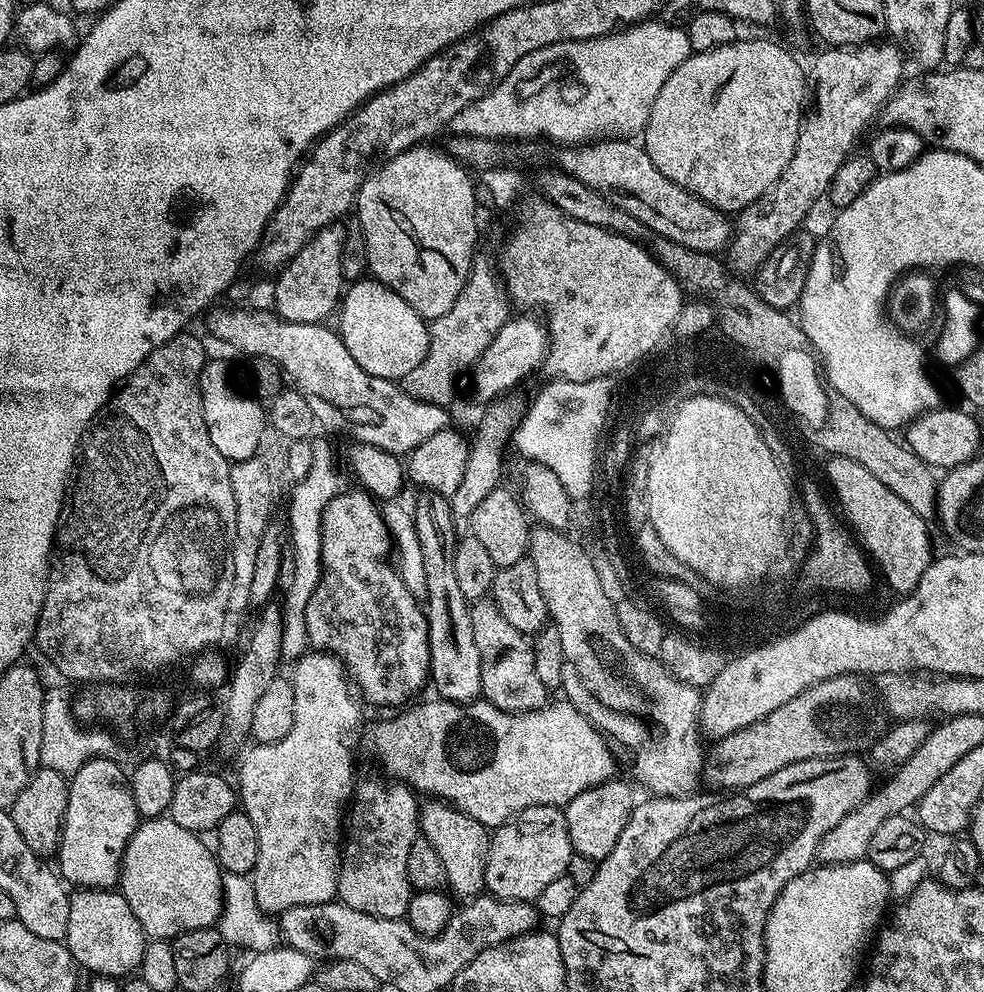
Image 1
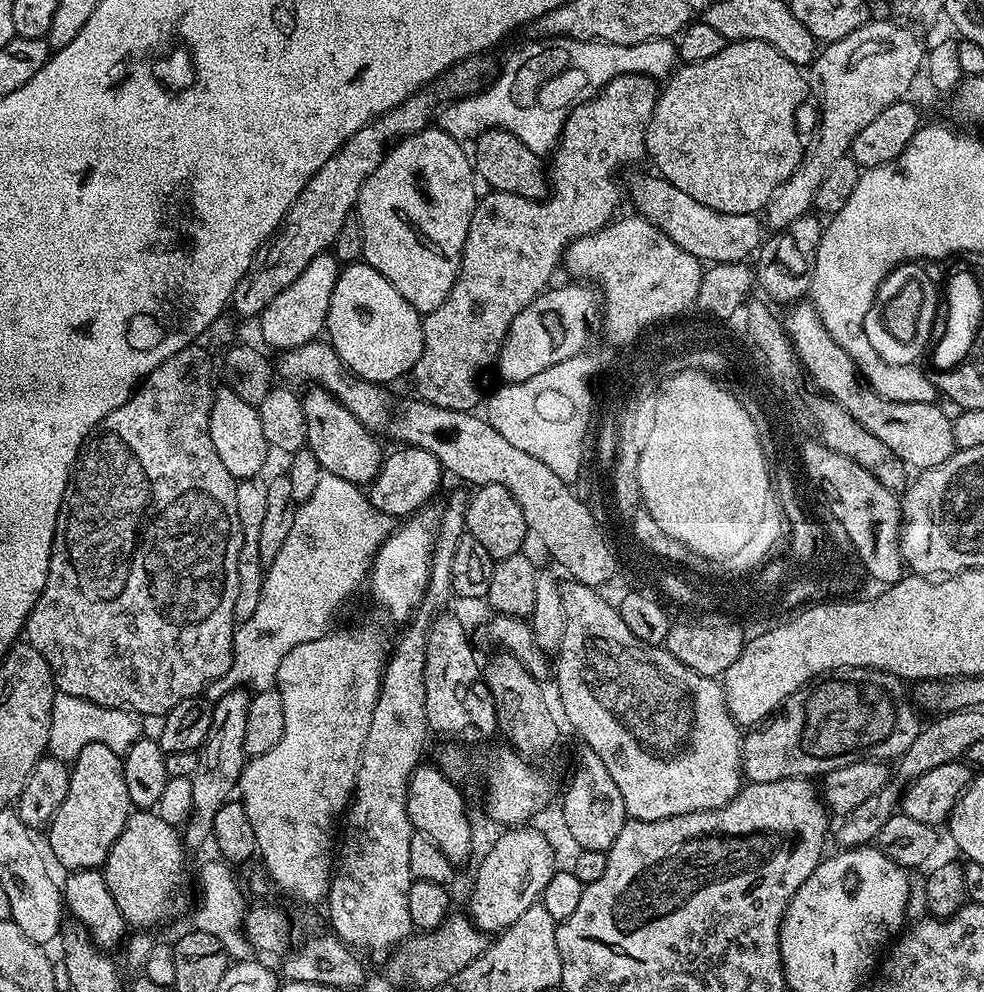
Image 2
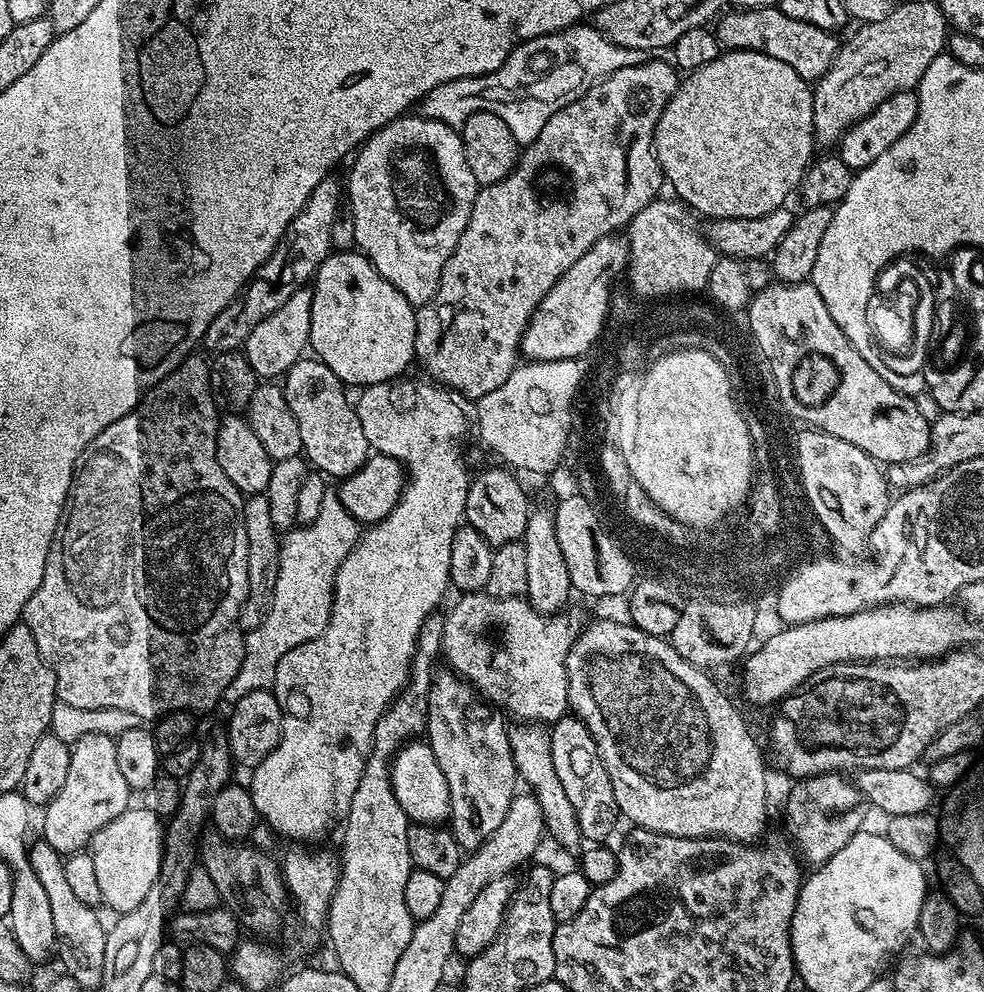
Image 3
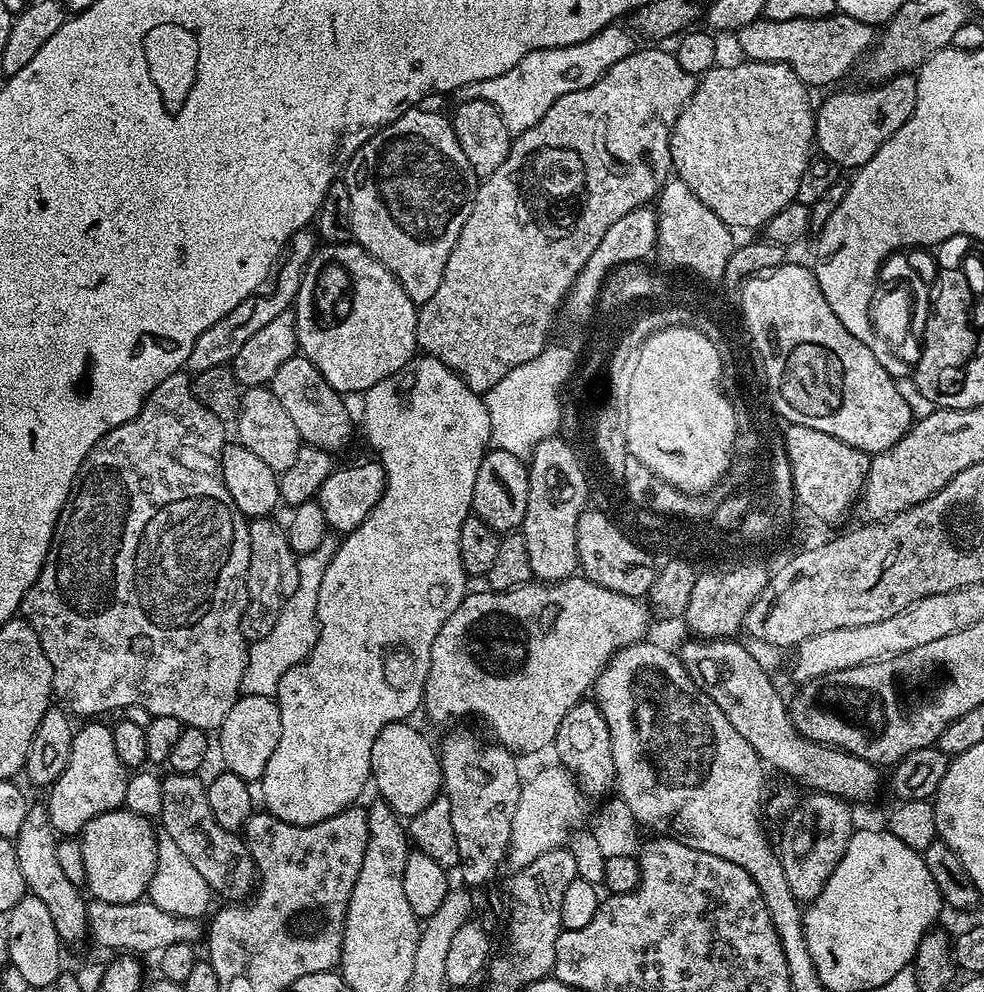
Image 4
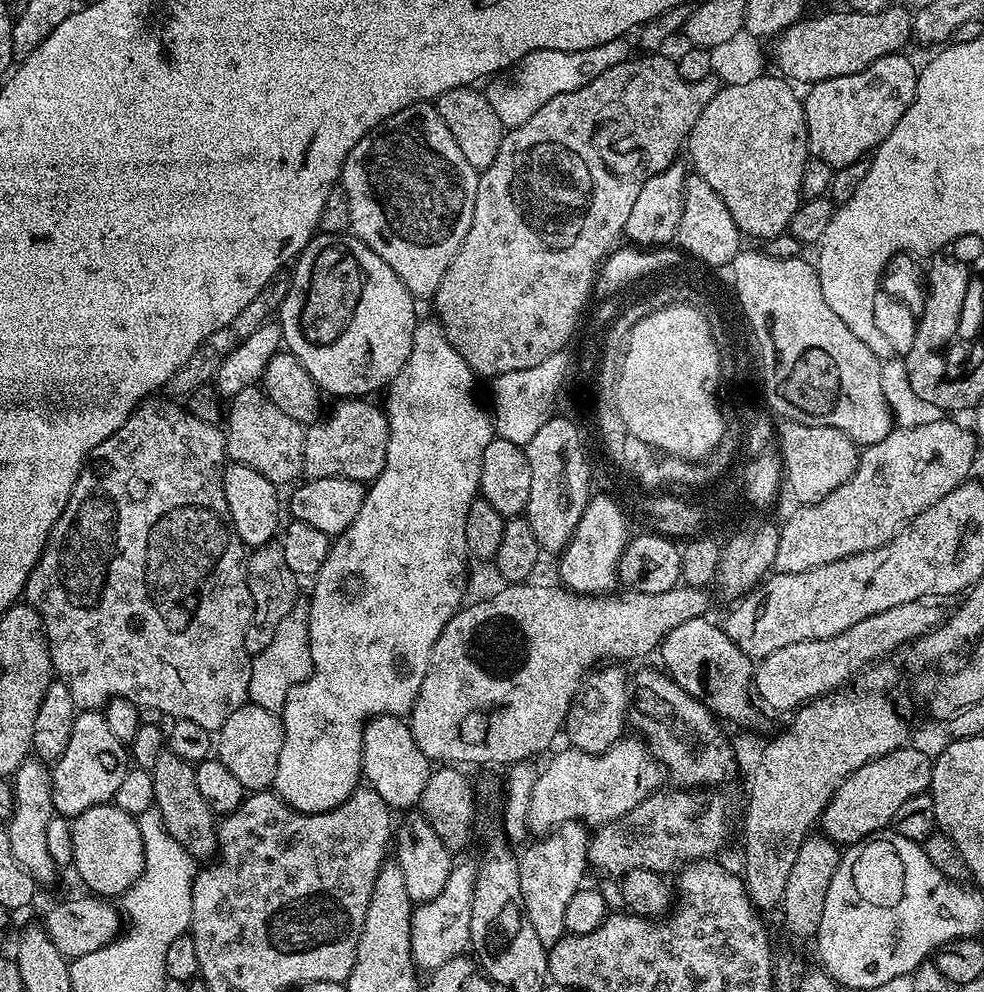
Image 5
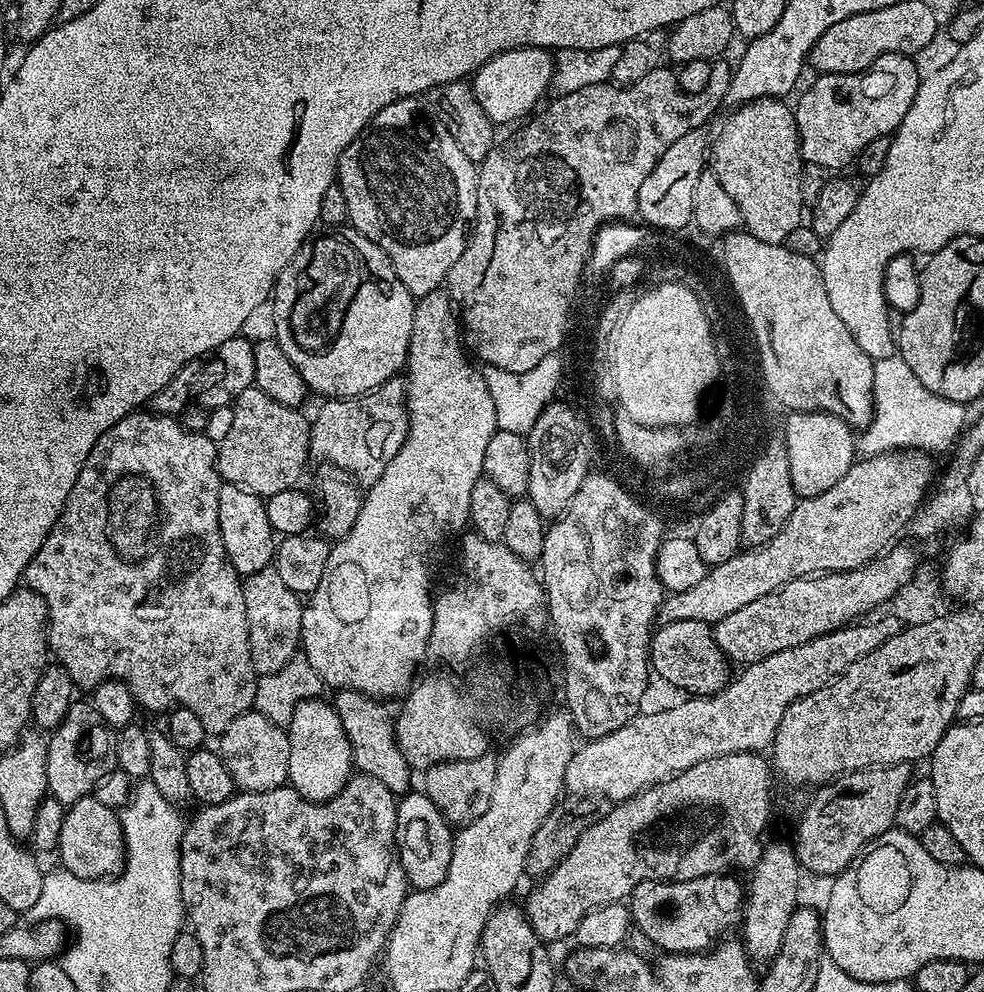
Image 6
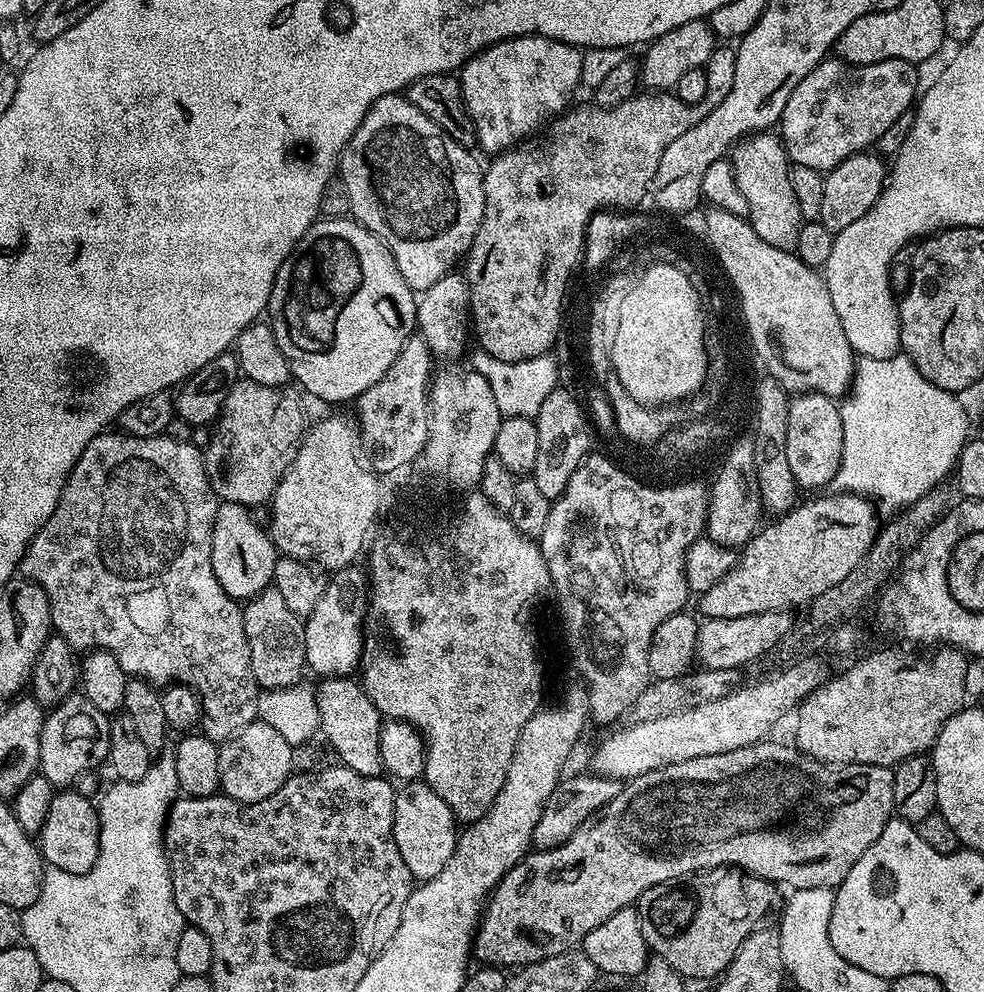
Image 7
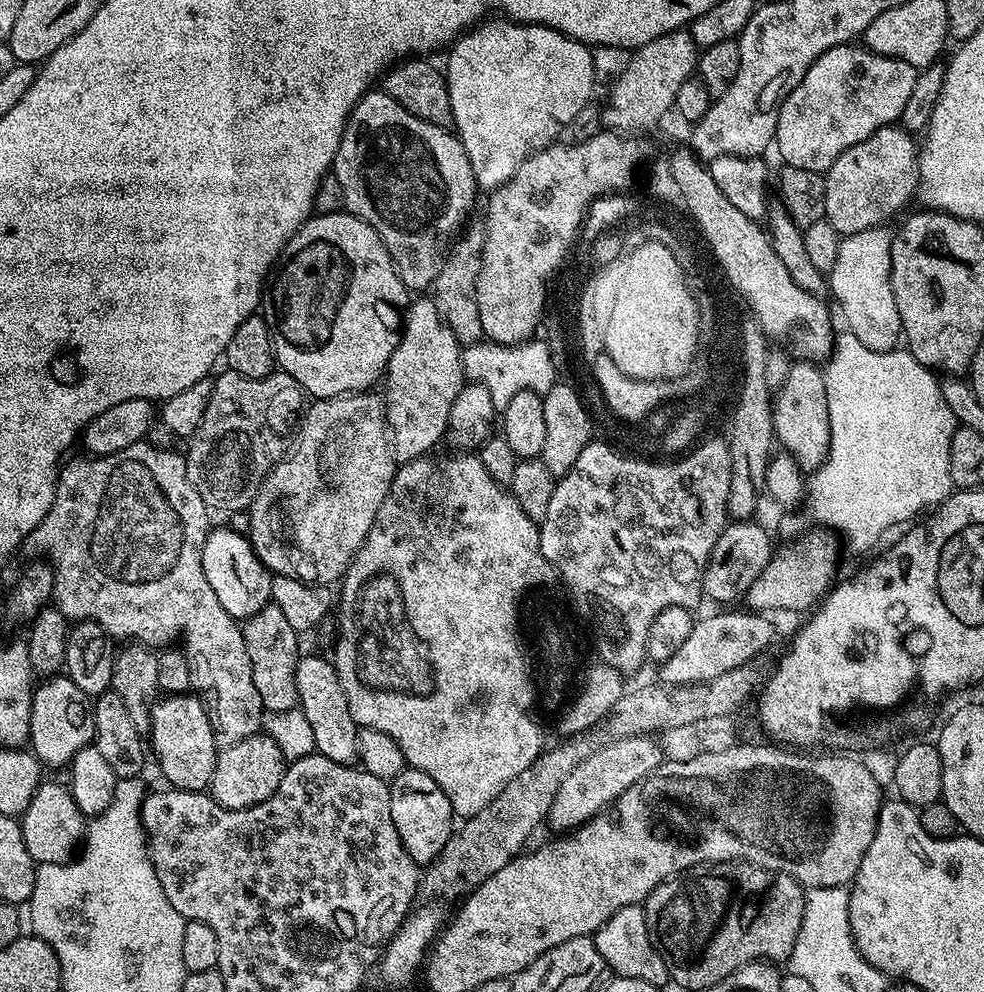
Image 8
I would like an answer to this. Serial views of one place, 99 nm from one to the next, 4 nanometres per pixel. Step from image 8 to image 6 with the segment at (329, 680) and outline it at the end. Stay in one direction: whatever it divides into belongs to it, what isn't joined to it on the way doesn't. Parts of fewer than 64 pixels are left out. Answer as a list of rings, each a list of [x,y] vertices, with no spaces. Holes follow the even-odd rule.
[[[352,688],[337,691],[334,707],[342,718],[342,730],[346,730],[346,738],[350,742],[352,763],[365,776],[378,778],[386,790],[394,794],[404,794],[413,787],[413,769],[409,768],[406,758],[396,741],[396,725],[393,713],[388,713],[387,703],[375,696],[367,696],[355,692]]]

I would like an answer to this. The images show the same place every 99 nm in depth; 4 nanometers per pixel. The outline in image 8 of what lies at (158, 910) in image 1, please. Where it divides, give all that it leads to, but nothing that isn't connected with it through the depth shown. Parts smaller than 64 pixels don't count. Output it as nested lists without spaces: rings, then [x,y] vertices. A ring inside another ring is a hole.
[[[42,782],[30,798],[30,806],[18,820],[26,850],[37,865],[66,864],[77,855],[86,836],[86,817],[72,797],[71,787]]]

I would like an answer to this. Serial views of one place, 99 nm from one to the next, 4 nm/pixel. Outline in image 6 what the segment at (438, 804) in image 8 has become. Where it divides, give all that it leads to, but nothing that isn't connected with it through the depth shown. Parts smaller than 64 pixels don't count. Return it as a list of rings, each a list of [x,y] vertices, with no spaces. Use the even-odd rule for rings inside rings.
[[[420,790],[409,791],[397,799],[396,819],[396,847],[409,885],[417,892],[438,886],[438,882],[446,878],[446,870],[450,870],[453,825],[444,819],[434,802],[430,802],[430,798]]]

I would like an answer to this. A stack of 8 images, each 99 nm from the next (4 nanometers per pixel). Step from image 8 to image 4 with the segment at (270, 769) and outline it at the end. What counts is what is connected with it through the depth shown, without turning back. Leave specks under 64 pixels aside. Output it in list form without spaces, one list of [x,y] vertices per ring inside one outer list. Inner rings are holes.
[[[241,695],[230,714],[226,714],[226,722],[222,722],[218,729],[223,767],[243,780],[259,781],[266,770],[266,762],[270,762],[270,754],[274,754],[274,746],[278,746],[281,734],[282,714],[273,697]]]

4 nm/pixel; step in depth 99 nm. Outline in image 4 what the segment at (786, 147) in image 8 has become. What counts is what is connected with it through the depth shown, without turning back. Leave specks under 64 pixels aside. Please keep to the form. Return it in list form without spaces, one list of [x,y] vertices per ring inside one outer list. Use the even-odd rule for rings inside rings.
[[[912,74],[892,76],[879,81],[875,86],[864,86],[861,92],[836,92],[815,109],[815,147],[819,155],[832,160],[841,169],[859,170],[864,167],[884,143],[914,114],[918,98],[916,77]]]

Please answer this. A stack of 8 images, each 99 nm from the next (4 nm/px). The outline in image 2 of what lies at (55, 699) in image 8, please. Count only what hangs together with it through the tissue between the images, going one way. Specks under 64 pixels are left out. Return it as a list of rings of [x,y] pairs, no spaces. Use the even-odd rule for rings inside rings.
[[[91,744],[78,754],[78,758],[70,764],[70,790],[66,790],[66,798],[62,806],[52,816],[52,823],[47,825],[48,848],[52,851],[51,859],[64,867],[64,870],[77,868],[100,868],[106,862],[118,834],[126,826],[134,809],[130,802],[130,794],[126,794],[126,778],[124,777],[124,762],[121,753],[110,750],[110,746]]]

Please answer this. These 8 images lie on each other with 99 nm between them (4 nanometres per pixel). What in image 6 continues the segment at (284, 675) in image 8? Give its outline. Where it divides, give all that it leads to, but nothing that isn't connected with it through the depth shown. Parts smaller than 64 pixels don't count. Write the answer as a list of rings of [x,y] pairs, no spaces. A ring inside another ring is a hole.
[[[274,566],[250,574],[243,581],[243,586],[252,669],[257,677],[269,676],[282,670],[282,666],[286,666],[286,662],[290,662],[301,647],[304,604],[298,593],[290,590],[286,582],[282,582],[282,577]]]

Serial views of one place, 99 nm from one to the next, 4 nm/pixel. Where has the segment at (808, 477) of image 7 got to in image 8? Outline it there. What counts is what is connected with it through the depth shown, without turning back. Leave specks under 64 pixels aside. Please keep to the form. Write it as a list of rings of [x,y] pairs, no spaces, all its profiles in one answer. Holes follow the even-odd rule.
[[[812,362],[793,363],[792,369],[786,374],[786,382],[775,389],[772,401],[772,425],[776,431],[776,440],[787,452],[796,457],[801,469],[815,470],[821,468],[830,450],[830,414],[826,410],[826,382],[823,371]]]

